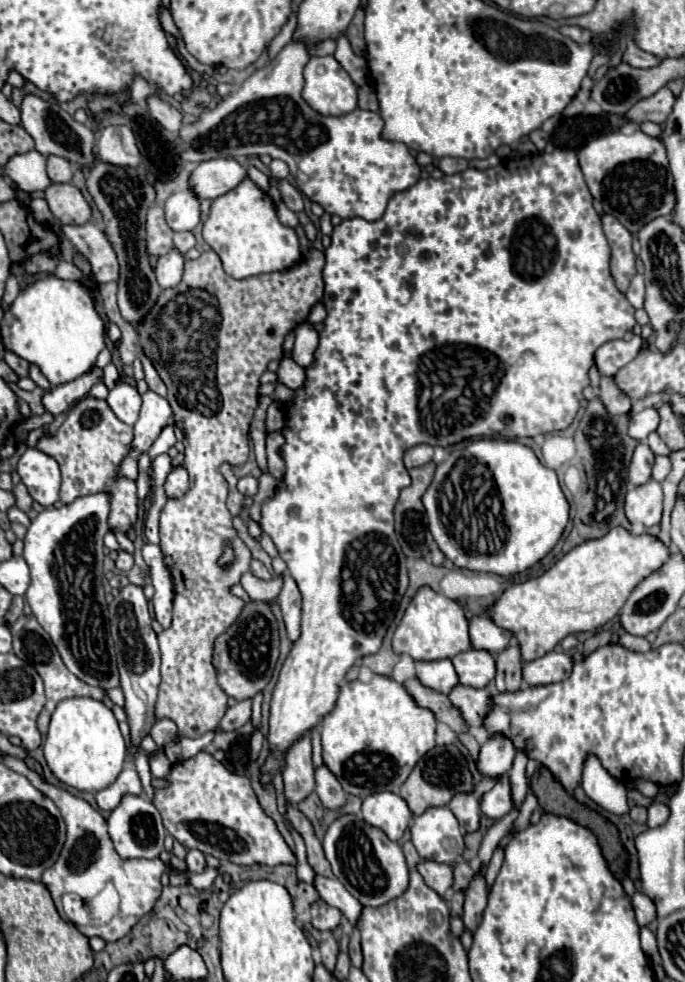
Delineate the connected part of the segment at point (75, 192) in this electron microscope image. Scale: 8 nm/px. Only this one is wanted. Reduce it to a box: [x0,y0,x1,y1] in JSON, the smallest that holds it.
[46,184,92,224]

